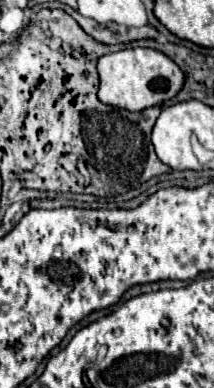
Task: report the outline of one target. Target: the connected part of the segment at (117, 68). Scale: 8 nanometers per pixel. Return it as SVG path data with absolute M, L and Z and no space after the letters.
M128 48L114 54L106 54L98 60L100 90L98 98L104 104L124 108L130 112L140 112L150 106L160 106L162 102L174 98L184 86L184 72L166 54L152 48Z

